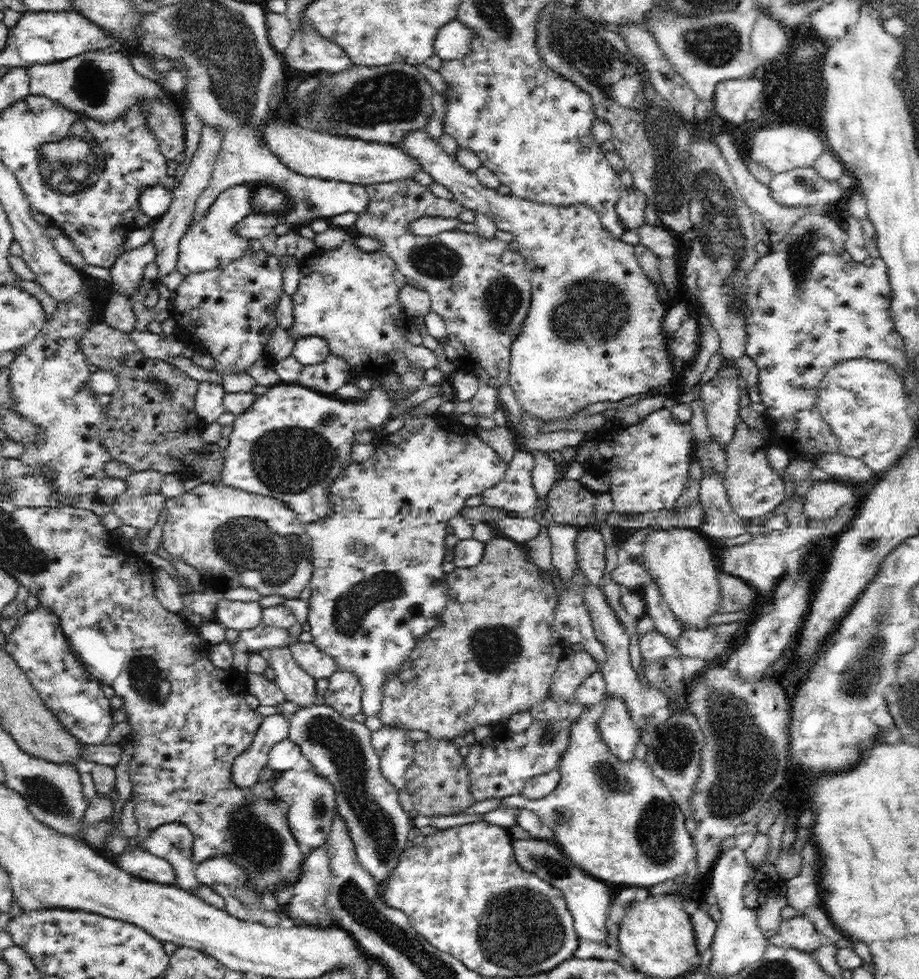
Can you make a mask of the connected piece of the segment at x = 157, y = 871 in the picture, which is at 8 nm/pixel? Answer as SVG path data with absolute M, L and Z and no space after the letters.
M141 846L135 851L124 852L115 860L120 868L145 881L180 887L176 869L172 864L159 856L150 854L150 851Z

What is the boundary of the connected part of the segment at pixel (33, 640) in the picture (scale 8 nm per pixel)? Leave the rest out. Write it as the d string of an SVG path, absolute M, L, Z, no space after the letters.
M41 604L36 610L27 611L17 620L15 628L6 636L3 647L14 658L42 702L68 735L81 744L102 744L112 726L110 699L105 695L100 682L86 668L84 662L73 651L59 614Z

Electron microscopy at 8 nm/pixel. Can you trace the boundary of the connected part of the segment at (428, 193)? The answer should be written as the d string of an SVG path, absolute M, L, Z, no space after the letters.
M401 180L394 181L393 183L374 183L365 186L367 193L370 197L368 212L363 212L359 215L358 220L355 222L356 230L361 235L376 237L378 240L383 242L383 251L389 254L398 265L400 272L406 277L407 282L413 284L416 288L427 290L432 299L431 307L429 308L430 313L434 313L440 316L440 319L444 322L446 327L445 339L448 340L449 344L452 345L456 352L458 352L457 358L455 359L456 365L459 370L468 373L474 373L481 384L488 384L488 386L497 390L498 387L509 384L510 367L511 367L511 354L513 344L519 341L522 331L526 325L526 318L528 318L529 310L531 307L531 282L530 282L530 270L525 265L525 258L518 253L518 251L512 251L508 247L508 243L501 241L500 239L488 240L478 235L478 233L468 233L460 230L444 231L433 236L417 236L411 233L409 224L412 221L422 218L422 216L440 216L440 218L457 218L457 216L464 212L467 208L462 206L462 203L458 200L446 201L438 198L430 187L420 184L416 180Z

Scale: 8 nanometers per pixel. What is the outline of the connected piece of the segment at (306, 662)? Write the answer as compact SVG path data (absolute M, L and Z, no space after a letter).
M296 641L289 649L296 662L316 679L329 679L334 671L340 668L338 661L331 654L324 652L313 642Z

